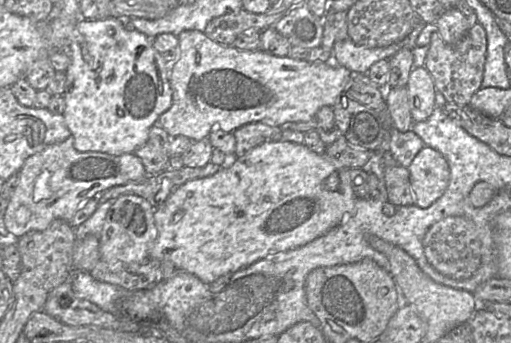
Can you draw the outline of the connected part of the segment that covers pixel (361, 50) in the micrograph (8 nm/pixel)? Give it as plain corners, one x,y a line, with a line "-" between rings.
420,22
402,41
383,48
367,48
357,45
350,38
338,40
333,48
333,62
350,72
367,74
370,67
380,61
389,60
401,48
413,50
416,40
426,23

